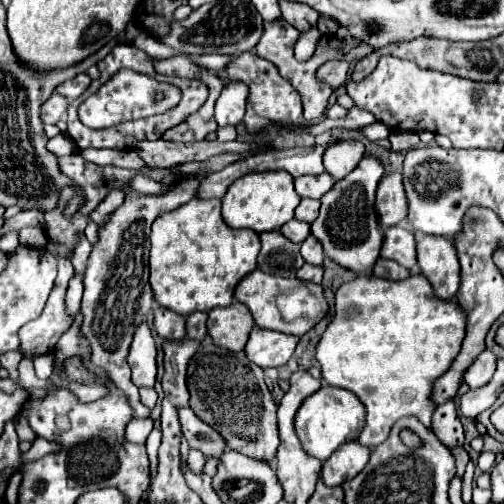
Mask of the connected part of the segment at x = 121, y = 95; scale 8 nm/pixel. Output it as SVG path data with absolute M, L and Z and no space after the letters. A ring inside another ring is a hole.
M119 69L119 73L115 77L111 77L111 81L107 81L107 85L103 85L97 93L93 93L91 97L87 97L81 103L79 119L83 121L83 125L87 125L91 129L101 129L101 127L111 127L111 125L123 123L123 121L135 121L135 119L145 119L151 115L165 113L169 109L175 109L175 105L179 105L179 101L181 101L179 87L175 87L171 83L161 83L139 71ZM155 91L163 91L165 99L159 103L153 103Z

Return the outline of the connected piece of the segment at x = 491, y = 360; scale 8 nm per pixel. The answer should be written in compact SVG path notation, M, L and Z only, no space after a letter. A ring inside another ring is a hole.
M485 349L473 361L473 365L465 371L465 377L463 377L463 381L469 385L469 389L483 387L483 385L487 385L487 381L491 381L493 371L495 371L495 361L497 361L497 357L489 349Z

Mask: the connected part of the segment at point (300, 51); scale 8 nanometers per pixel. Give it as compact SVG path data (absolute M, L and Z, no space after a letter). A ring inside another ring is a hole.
M317 27L309 29L309 33L301 33L297 45L295 45L295 57L297 59L309 59L313 55L313 49L315 49L315 43L321 36L321 33L317 31Z

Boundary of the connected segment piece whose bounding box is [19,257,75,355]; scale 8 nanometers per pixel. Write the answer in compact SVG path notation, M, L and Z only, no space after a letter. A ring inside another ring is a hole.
M57 257L59 263L59 275L55 281L55 287L49 295L47 307L43 309L41 317L23 325L19 329L19 339L21 339L21 349L25 353L37 353L37 355L47 355L55 349L59 337L69 331L73 325L73 317L65 309L65 293L67 293L67 281L73 277L75 269L73 265Z

